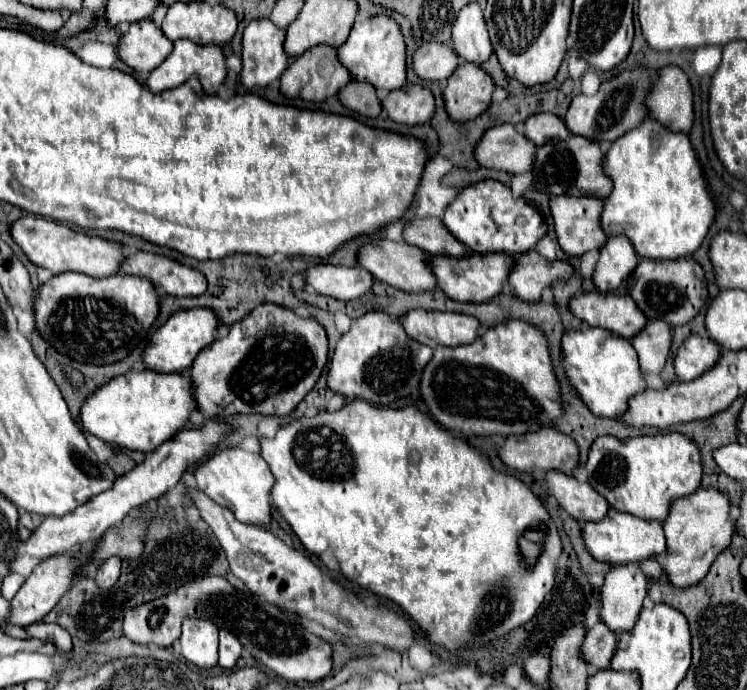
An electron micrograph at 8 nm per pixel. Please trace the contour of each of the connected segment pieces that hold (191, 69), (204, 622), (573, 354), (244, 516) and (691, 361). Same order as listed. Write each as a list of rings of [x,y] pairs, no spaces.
[[[180,39],[174,43],[174,49],[172,53],[164,59],[164,63],[160,67],[156,67],[150,77],[146,79],[146,87],[152,91],[152,93],[160,93],[160,91],[166,91],[166,89],[172,89],[176,85],[182,85],[186,83],[192,75],[196,75],[200,79],[200,85],[204,89],[206,95],[212,95],[212,89],[218,89],[224,79],[226,79],[226,61],[224,61],[224,53],[218,45],[196,45],[192,43],[190,39]]]
[[[184,619],[180,645],[182,657],[198,669],[218,665],[218,629],[210,619]]]
[[[598,327],[566,331],[560,341],[560,351],[568,383],[576,389],[584,405],[598,417],[620,417],[628,399],[646,389],[640,367],[636,367],[636,351],[632,351],[628,339],[620,339],[610,331]]]
[[[220,449],[206,459],[206,463],[198,463],[196,485],[202,493],[206,493],[214,503],[230,509],[238,521],[250,525],[266,525],[270,521],[270,487],[272,487],[272,471],[258,453],[248,453],[242,449]]]
[[[692,335],[674,353],[674,371],[680,381],[692,381],[716,365],[720,347],[708,337]]]

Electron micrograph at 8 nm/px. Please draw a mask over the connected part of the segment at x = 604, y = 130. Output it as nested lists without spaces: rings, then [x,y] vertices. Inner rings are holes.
[[[634,69],[616,75],[614,79],[602,83],[596,95],[574,97],[564,119],[566,129],[570,131],[570,135],[578,135],[596,143],[616,141],[620,135],[624,135],[626,131],[634,129],[644,121],[644,95],[648,95],[650,85],[652,85],[652,73],[646,69]]]

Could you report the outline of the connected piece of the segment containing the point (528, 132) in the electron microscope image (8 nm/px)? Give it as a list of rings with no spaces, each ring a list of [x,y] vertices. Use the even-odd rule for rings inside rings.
[[[536,113],[524,121],[524,135],[534,145],[556,143],[568,139],[568,131],[564,131],[564,123],[552,113]]]

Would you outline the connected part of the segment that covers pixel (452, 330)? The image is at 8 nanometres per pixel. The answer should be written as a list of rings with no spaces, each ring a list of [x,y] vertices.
[[[412,309],[400,319],[406,335],[422,345],[466,345],[472,343],[478,335],[480,323],[462,313],[442,313],[442,311],[424,311]]]

